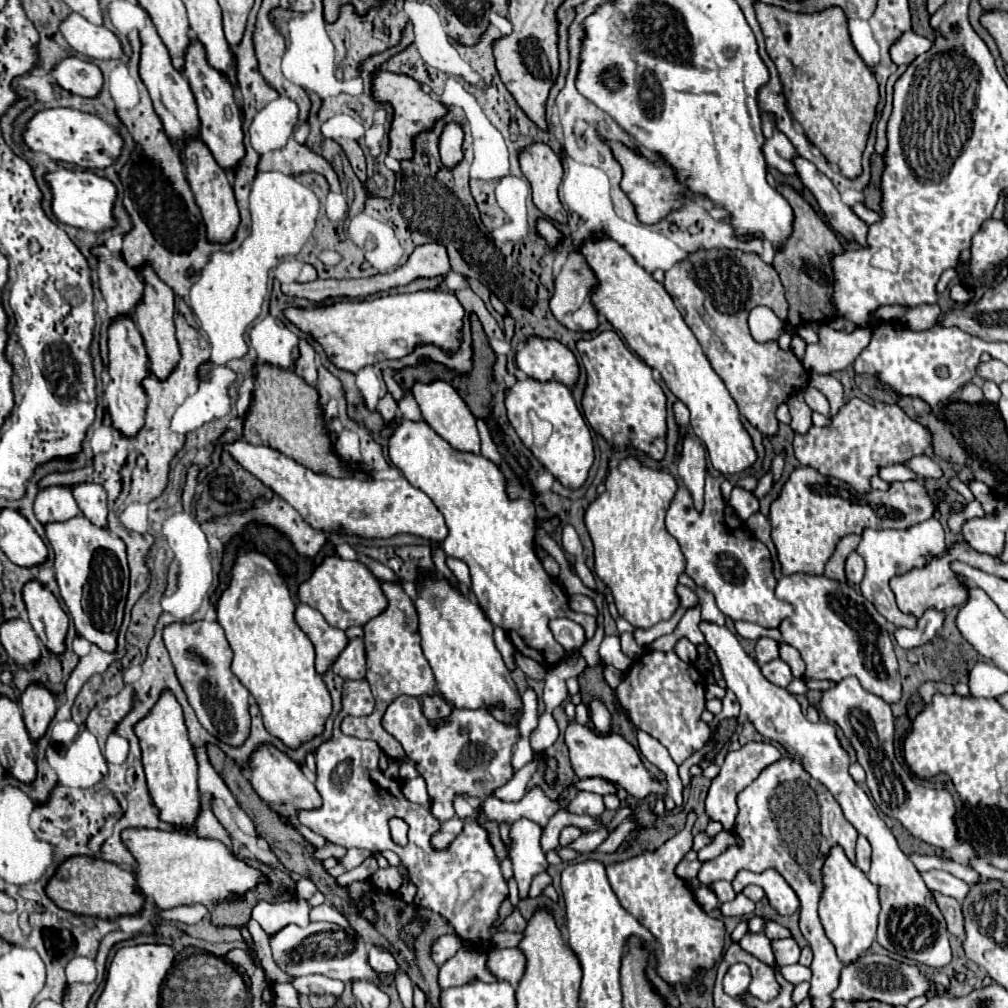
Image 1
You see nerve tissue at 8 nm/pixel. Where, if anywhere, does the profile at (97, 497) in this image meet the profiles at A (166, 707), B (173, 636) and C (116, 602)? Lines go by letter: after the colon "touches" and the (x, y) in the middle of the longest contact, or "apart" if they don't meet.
A: apart
B: apart
C: touches (92, 522)

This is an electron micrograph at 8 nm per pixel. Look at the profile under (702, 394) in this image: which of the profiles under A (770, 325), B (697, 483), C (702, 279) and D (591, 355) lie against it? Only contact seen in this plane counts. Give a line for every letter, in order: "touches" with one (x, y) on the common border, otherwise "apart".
A: apart
B: touches (704, 449)
C: touches (702, 348)
D: touches (634, 350)

